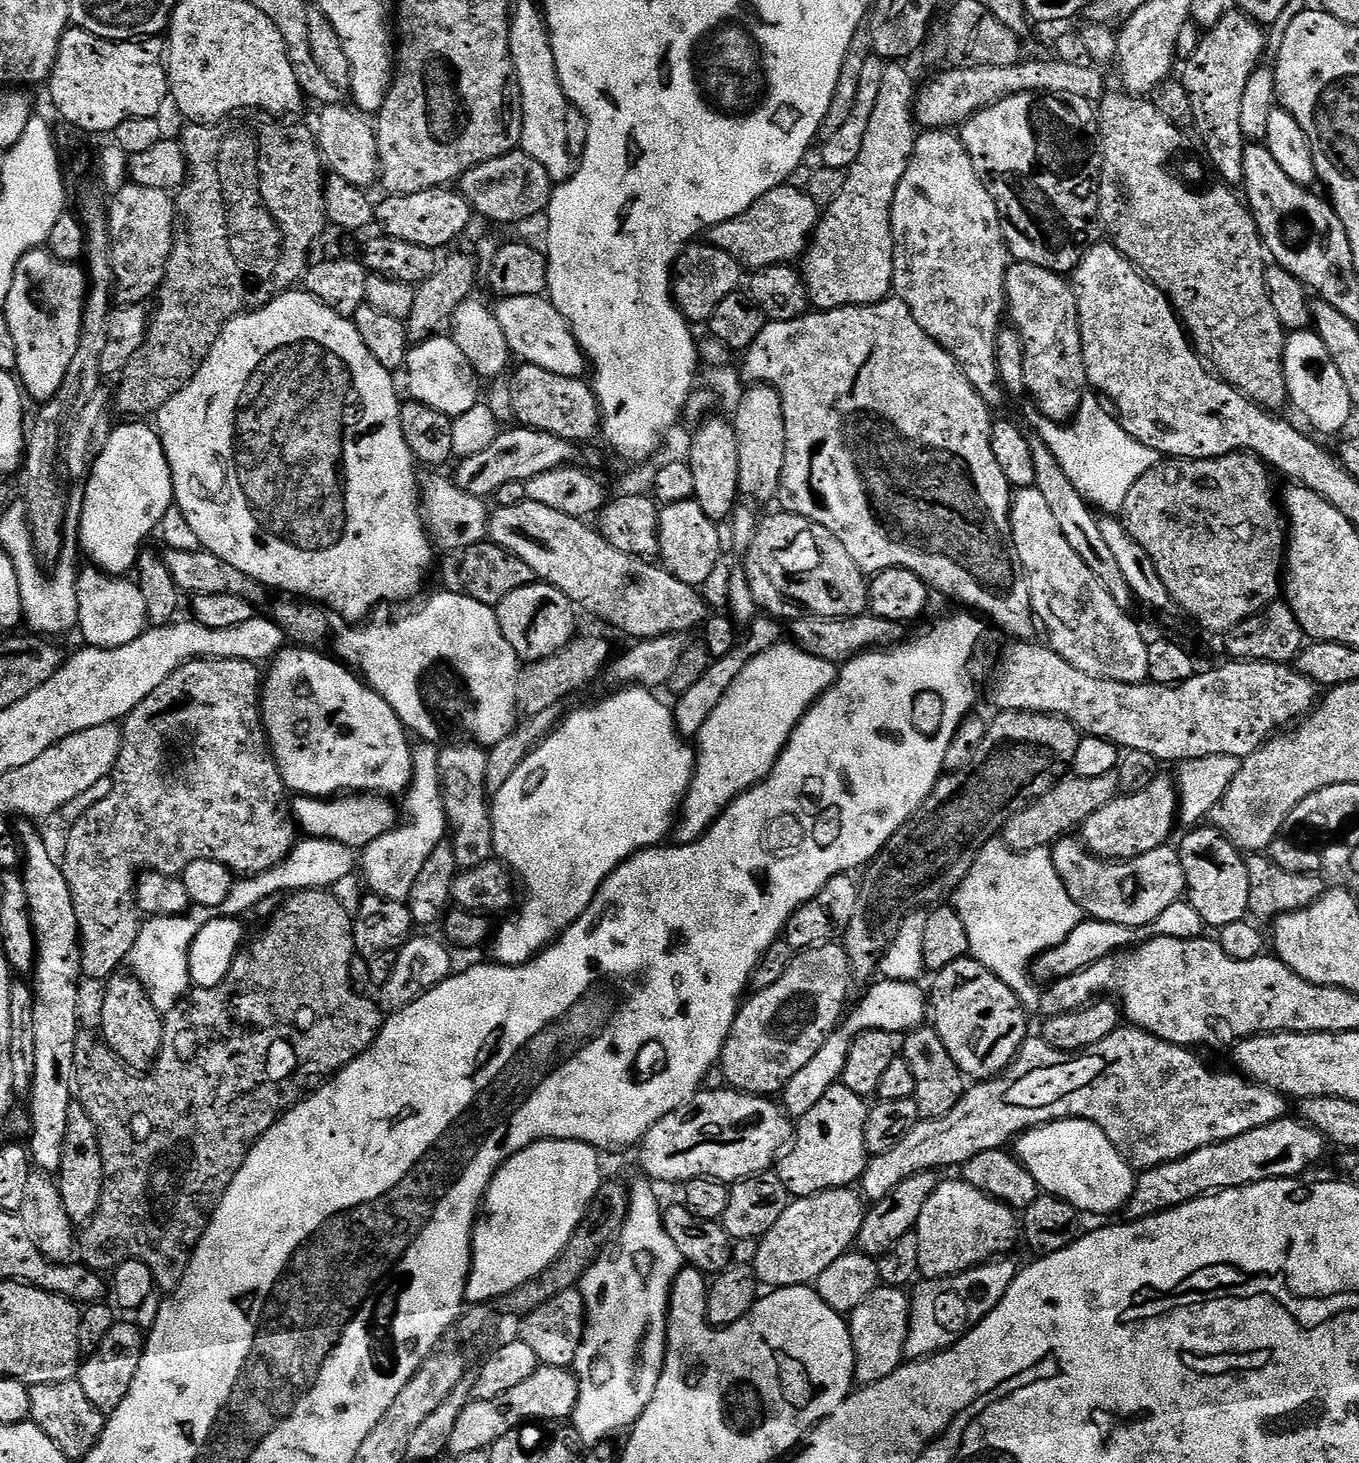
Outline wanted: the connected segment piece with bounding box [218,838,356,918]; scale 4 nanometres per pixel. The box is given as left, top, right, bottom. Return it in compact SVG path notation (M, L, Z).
M304 838L294 844L287 858L270 871L255 873L235 881L226 901L220 904L218 910L223 917L236 918L268 898L284 892L286 893L282 895L305 890L328 890L342 878L351 875L355 868L356 852L347 844L334 840Z

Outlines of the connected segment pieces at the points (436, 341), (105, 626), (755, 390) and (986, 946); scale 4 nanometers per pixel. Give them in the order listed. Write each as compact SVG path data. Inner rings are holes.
M437 334L427 340L421 340L409 351L406 357L408 388L412 391L411 399L420 401L427 409L440 412L449 418L466 414L481 399L481 381L476 370L463 356L454 340L446 334Z
M99 570L91 571L81 574L74 593L74 599L79 608L78 632L84 635L83 643L93 648L117 648L134 642L150 627L148 603L144 597L144 591L141 590L139 583L132 581L131 584L128 578L109 576Z
M759 383L750 388L732 420L739 442L739 488L744 498L764 504L777 497L780 486L785 448L784 409L777 389Z
M1003 842L986 845L972 869L968 871L968 877L956 889L955 900L955 911L960 913L966 926L968 952L972 958L982 961L1020 994L1024 994L1028 988L1028 976L1030 980L1030 969L1036 957L1062 943L1086 919L1081 904L1072 896L1063 877L1058 874L1048 848L1015 852Z

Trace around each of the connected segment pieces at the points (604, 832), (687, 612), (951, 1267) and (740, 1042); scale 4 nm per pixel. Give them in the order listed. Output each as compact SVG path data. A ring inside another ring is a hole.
M608 694L605 700L597 708L580 708L563 717L556 725L551 736L539 744L526 759L514 770L514 774L499 792L495 793L495 802L491 805L492 817L492 847L495 855L509 868L518 870L518 876L524 879L524 888L528 891L528 897L520 908L520 913L513 920L508 920L500 928L496 936L495 959L505 966L527 964L534 956L540 955L549 944L553 943L569 926L590 906L590 902L596 896L596 891L602 886L602 882L620 864L625 864L629 858L645 848L654 848L665 843L664 840L674 828L674 817L678 809L683 805L684 798L692 786L694 775L694 752L687 748L685 741L678 735L678 729L674 723L674 712L660 700L655 700L652 694ZM564 892L564 916L560 916L560 895Z
M525 498L520 504L509 508L497 507L490 520L490 540L507 552L513 552L518 558L522 558L522 562L533 568L541 581L562 590L572 599L573 604L583 611L585 608L598 619L613 624L618 631L625 632L628 636L636 636L632 638L685 634L684 632L696 627L699 629L709 617L708 606L695 587L672 576L664 566L655 568L652 562L620 552L610 541L604 539L593 525L591 528L583 519L550 510L550 506L542 506Z
M963 1178L945 1179L937 1186L930 1202L926 1202L915 1229L920 1243L920 1272L947 1278L1007 1253L1004 1251L1016 1240L1016 1216L1007 1204L966 1183Z
M824 942L801 951L804 953L795 957L794 963L784 971L782 978L778 978L778 982L774 982L774 986L761 988L753 1000L743 1001L722 1053L724 1076L732 1083L729 1085L733 1089L765 1098L783 1093L794 1074L798 1074L798 1070L802 1070L802 1066L806 1066L810 1058L818 1054L818 1050L822 1050L830 1034L836 1031L845 1015L844 1003L848 1000L848 987L852 984L854 973L854 965L848 959L847 951L838 945L836 942Z

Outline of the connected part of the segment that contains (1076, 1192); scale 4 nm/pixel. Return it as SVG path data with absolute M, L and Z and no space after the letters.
M1065 1118L1063 1120L1049 1120L1028 1129L1015 1141L1014 1152L1020 1161L1034 1174L1041 1193L1056 1196L1060 1200L1079 1208L1082 1212L1093 1212L1107 1217L1108 1212L1116 1212L1125 1207L1136 1192L1137 1173L1132 1173L1128 1160L1116 1149L1117 1141L1095 1120L1078 1120Z

